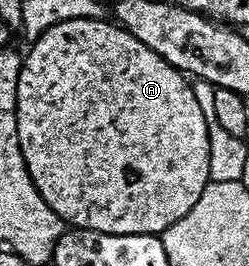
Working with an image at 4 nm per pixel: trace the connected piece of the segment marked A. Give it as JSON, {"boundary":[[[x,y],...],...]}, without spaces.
{"boundary":[[[83,17],[82,19],[66,19],[62,23],[54,23],[39,37],[31,42],[32,50],[22,57],[18,87],[16,88],[16,126],[18,127],[18,143],[22,151],[22,159],[26,163],[26,171],[30,171],[30,179],[34,187],[38,187],[38,195],[50,203],[56,212],[69,226],[77,229],[93,229],[110,235],[142,235],[143,233],[164,234],[194,203],[198,203],[198,195],[210,184],[210,139],[206,115],[202,115],[202,107],[198,99],[194,99],[192,81],[185,74],[179,73],[173,65],[166,63],[158,51],[150,51],[146,43],[134,39],[125,29],[108,19]]]}

